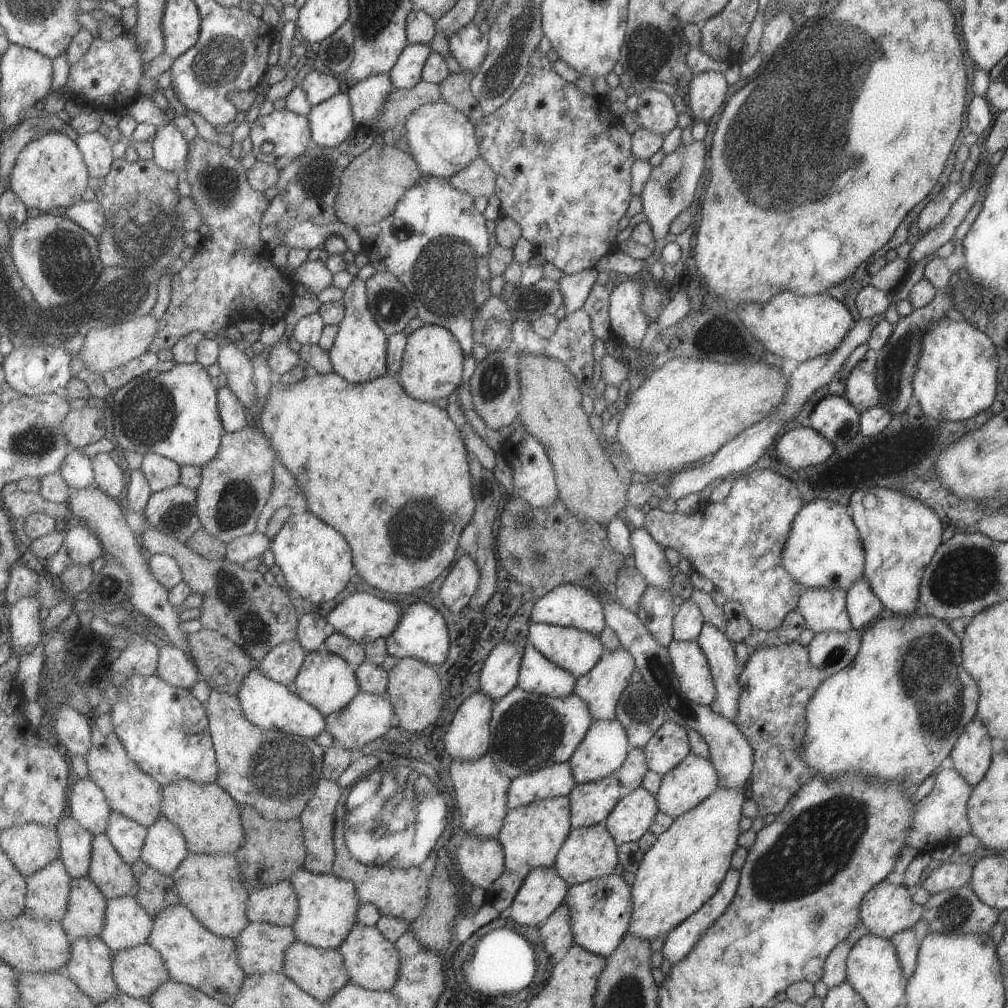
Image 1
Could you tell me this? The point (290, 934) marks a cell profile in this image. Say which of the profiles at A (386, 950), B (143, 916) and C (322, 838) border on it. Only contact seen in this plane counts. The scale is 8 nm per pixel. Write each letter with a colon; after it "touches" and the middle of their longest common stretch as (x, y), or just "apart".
A: apart
B: apart
C: apart

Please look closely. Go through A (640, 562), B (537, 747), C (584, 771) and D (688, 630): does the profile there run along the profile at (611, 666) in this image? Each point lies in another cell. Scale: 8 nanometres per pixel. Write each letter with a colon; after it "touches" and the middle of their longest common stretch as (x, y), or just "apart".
A: apart
B: touches (584, 703)
C: touches (604, 719)
D: apart

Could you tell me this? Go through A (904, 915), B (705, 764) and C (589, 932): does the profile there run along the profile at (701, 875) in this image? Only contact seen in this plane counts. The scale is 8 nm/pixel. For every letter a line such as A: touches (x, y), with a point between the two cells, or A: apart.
A: apart
B: touches (696, 804)
C: touches (631, 907)

